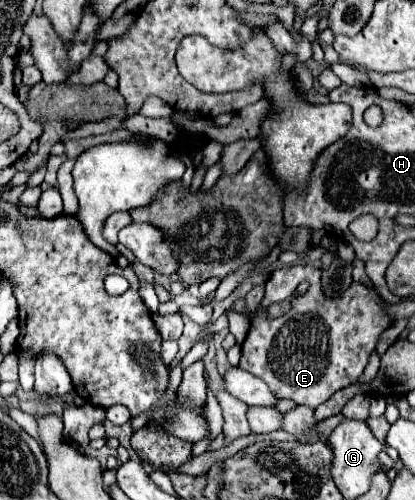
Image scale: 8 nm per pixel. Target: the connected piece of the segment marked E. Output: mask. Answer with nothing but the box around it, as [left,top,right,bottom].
[239,265,391,409]

